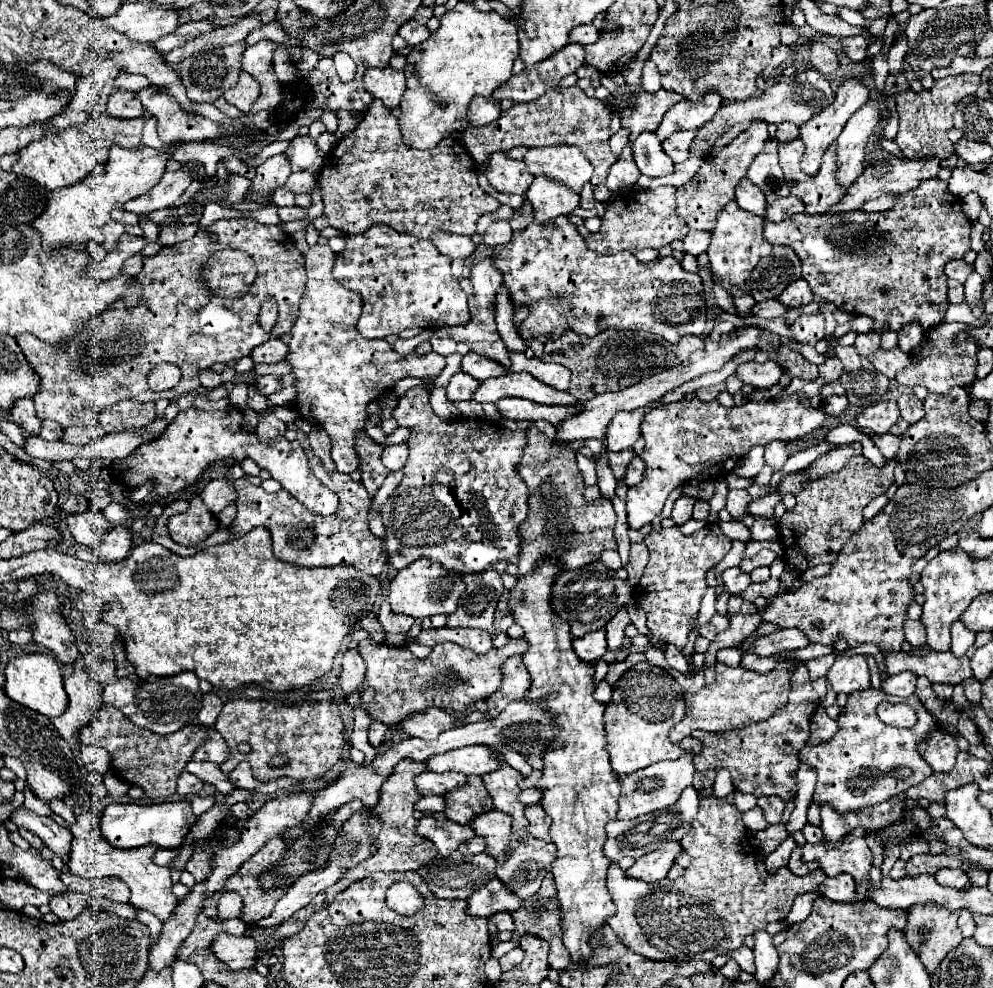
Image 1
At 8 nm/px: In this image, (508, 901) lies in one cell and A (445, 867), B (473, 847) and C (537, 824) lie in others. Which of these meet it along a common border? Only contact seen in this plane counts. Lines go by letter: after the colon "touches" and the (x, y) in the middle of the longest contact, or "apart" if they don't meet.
A: touches (480, 887)
B: apart
C: apart

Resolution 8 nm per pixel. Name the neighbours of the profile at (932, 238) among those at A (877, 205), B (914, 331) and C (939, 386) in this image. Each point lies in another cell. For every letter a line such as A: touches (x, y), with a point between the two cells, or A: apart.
A: touches (879, 211)
B: touches (912, 321)
C: touches (934, 325)

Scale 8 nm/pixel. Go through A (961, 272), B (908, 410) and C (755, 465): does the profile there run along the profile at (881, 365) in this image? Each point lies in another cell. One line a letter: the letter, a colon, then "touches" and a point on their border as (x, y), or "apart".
A: apart
B: apart
C: apart

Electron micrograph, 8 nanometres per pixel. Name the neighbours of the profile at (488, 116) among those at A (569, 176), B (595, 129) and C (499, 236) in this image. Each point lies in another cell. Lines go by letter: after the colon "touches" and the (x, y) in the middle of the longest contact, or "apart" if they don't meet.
A: apart
B: touches (486, 124)
C: apart

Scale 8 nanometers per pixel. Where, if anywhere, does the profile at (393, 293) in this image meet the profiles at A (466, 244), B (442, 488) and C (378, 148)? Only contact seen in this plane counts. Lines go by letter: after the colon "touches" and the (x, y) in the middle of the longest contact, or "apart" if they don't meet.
A: touches (439, 251)
B: apart
C: touches (389, 227)

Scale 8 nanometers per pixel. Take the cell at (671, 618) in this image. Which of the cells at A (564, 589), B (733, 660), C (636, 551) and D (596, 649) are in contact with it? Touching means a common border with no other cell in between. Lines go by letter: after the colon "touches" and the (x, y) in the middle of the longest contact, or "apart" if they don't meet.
A: touches (633, 594)
B: apart
C: touches (646, 563)
D: apart

